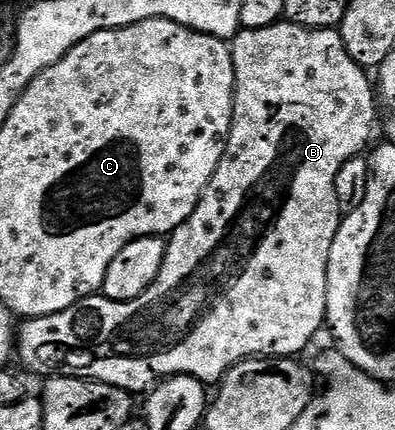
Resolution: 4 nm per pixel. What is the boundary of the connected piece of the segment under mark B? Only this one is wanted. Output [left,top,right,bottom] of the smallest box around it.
[17,19,377,395]

